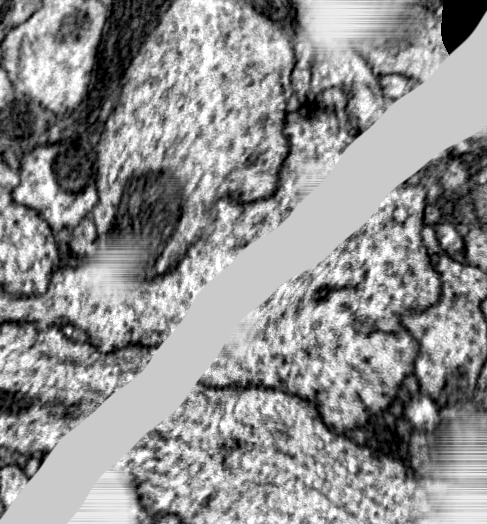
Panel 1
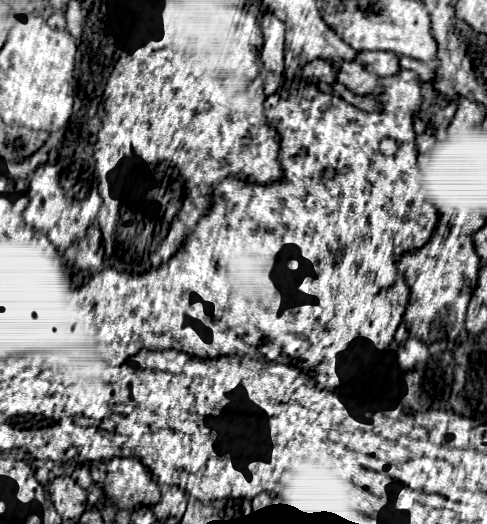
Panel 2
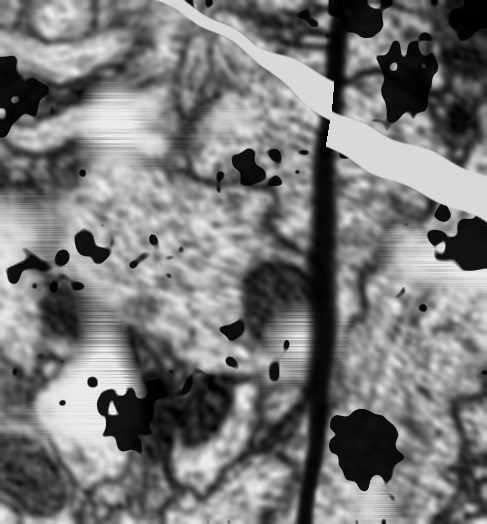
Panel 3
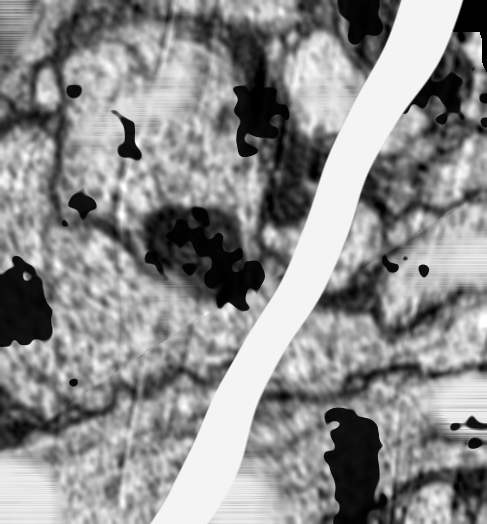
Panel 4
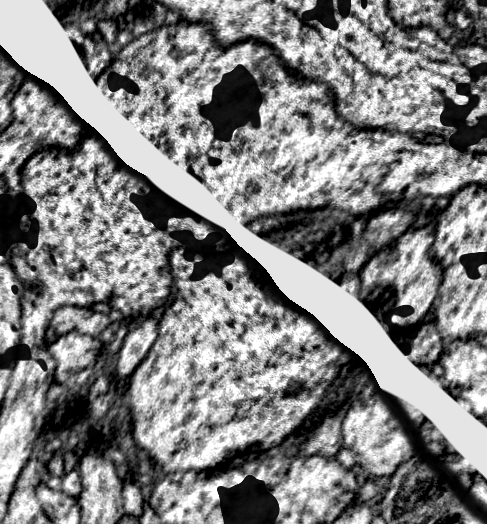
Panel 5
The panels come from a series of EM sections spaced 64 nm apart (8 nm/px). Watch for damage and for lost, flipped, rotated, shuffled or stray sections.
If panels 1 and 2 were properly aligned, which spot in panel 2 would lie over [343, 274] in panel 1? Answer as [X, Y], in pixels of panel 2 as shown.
[349, 226]

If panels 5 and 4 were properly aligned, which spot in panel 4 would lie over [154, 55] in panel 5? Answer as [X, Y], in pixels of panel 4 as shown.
[43, 391]

